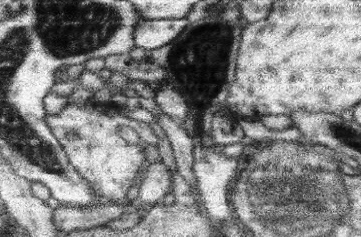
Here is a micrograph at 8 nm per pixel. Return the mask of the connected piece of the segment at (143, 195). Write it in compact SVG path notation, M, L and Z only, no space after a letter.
M157 160L146 170L140 188L139 201L149 208L156 206L156 203L161 200L165 201L167 194L174 191L174 176L163 162Z

